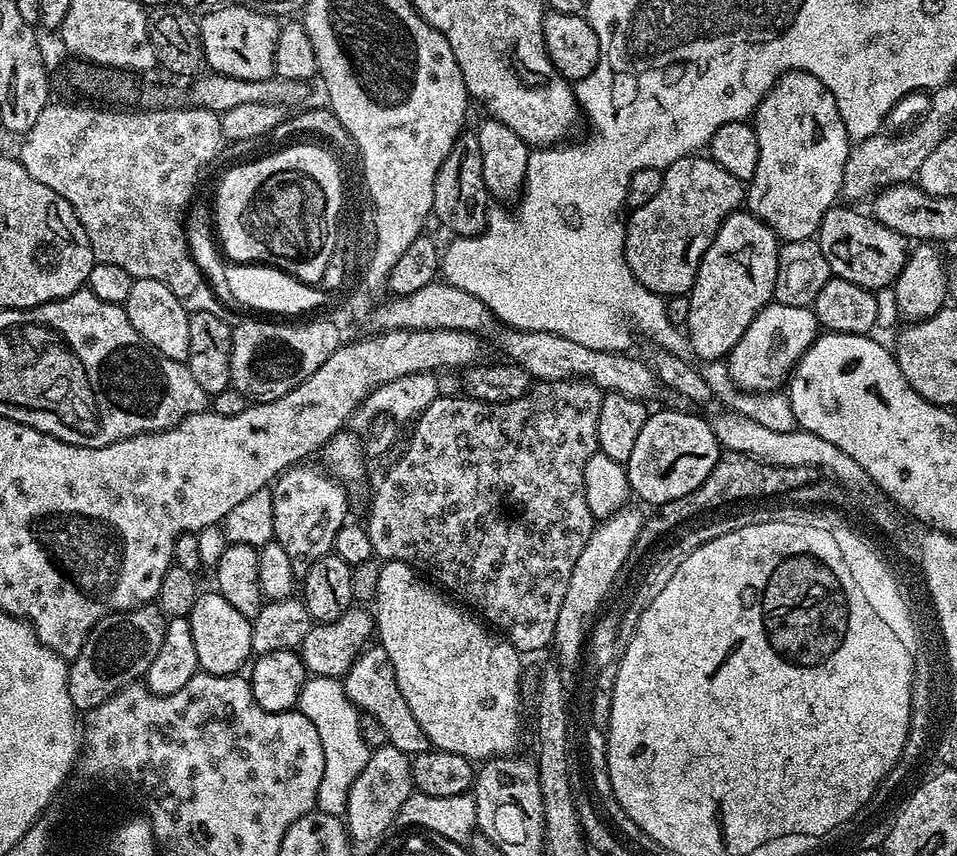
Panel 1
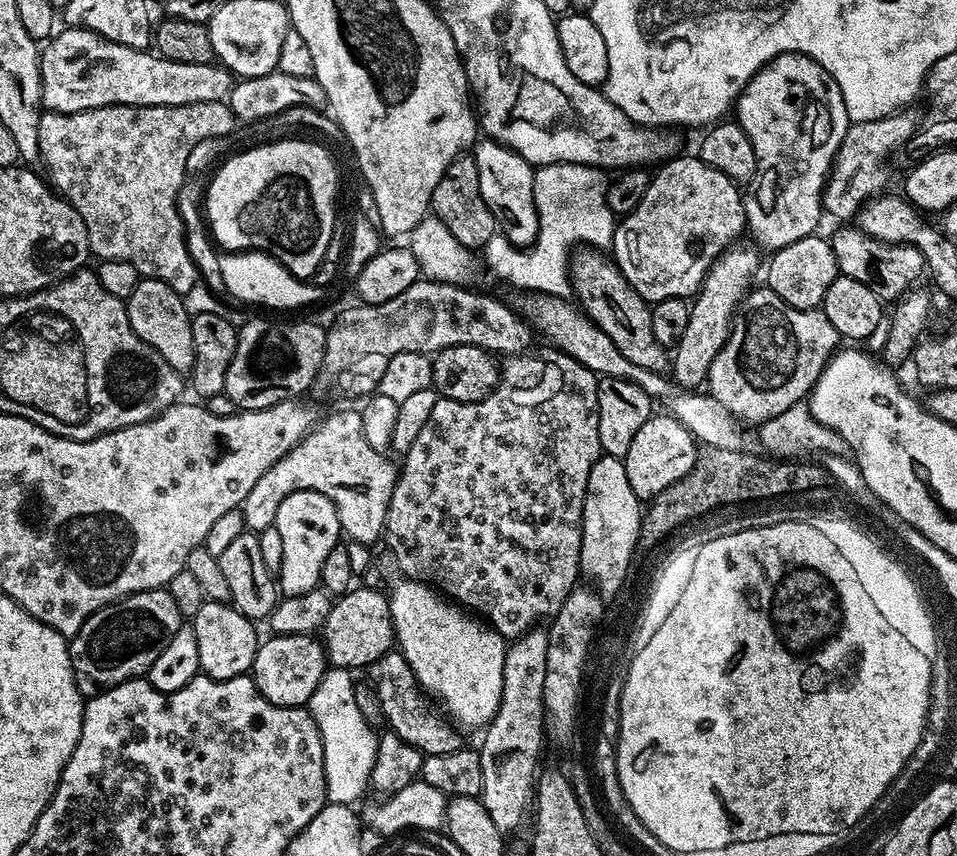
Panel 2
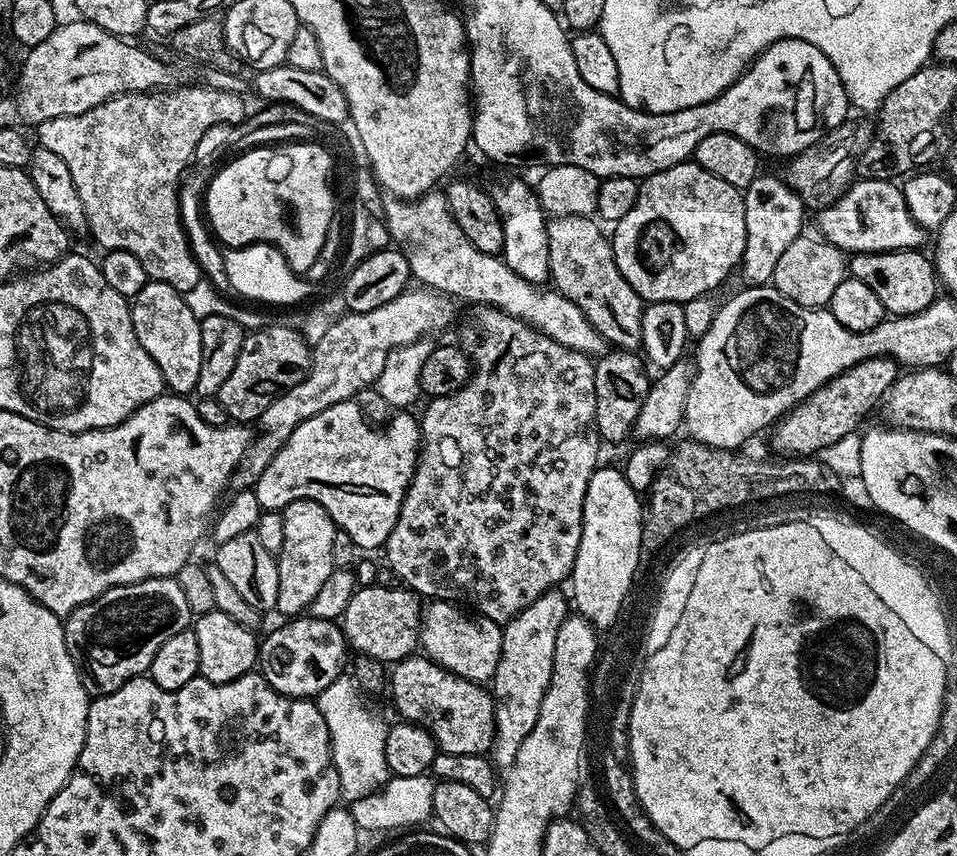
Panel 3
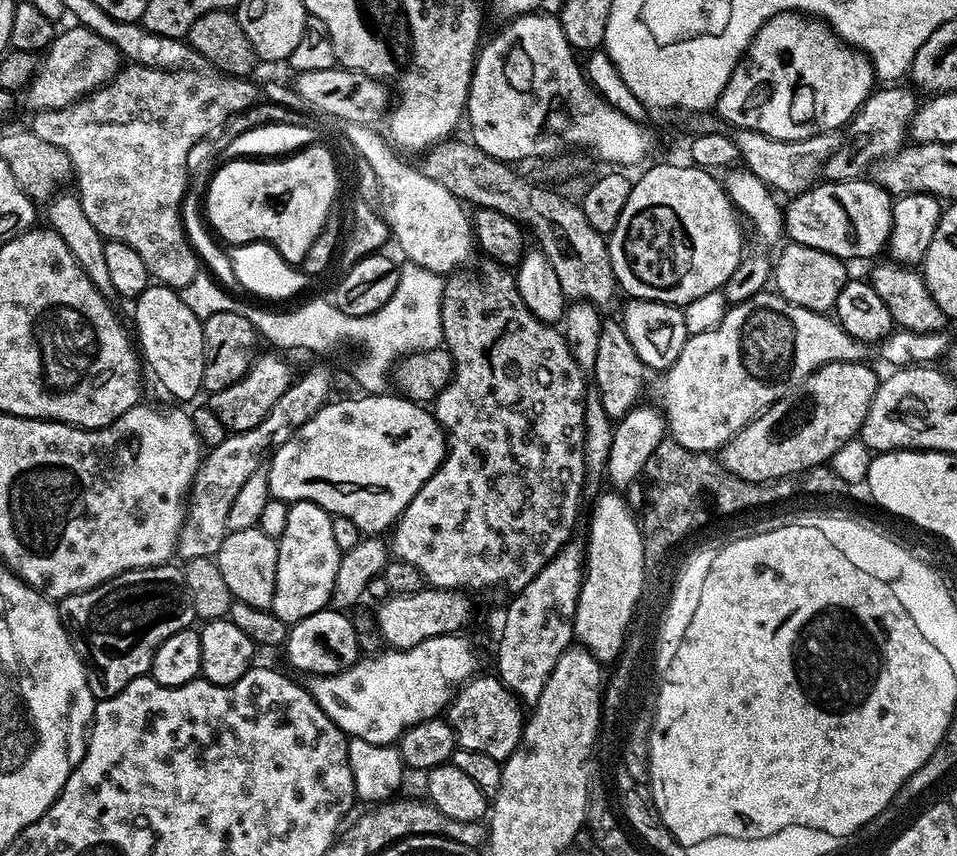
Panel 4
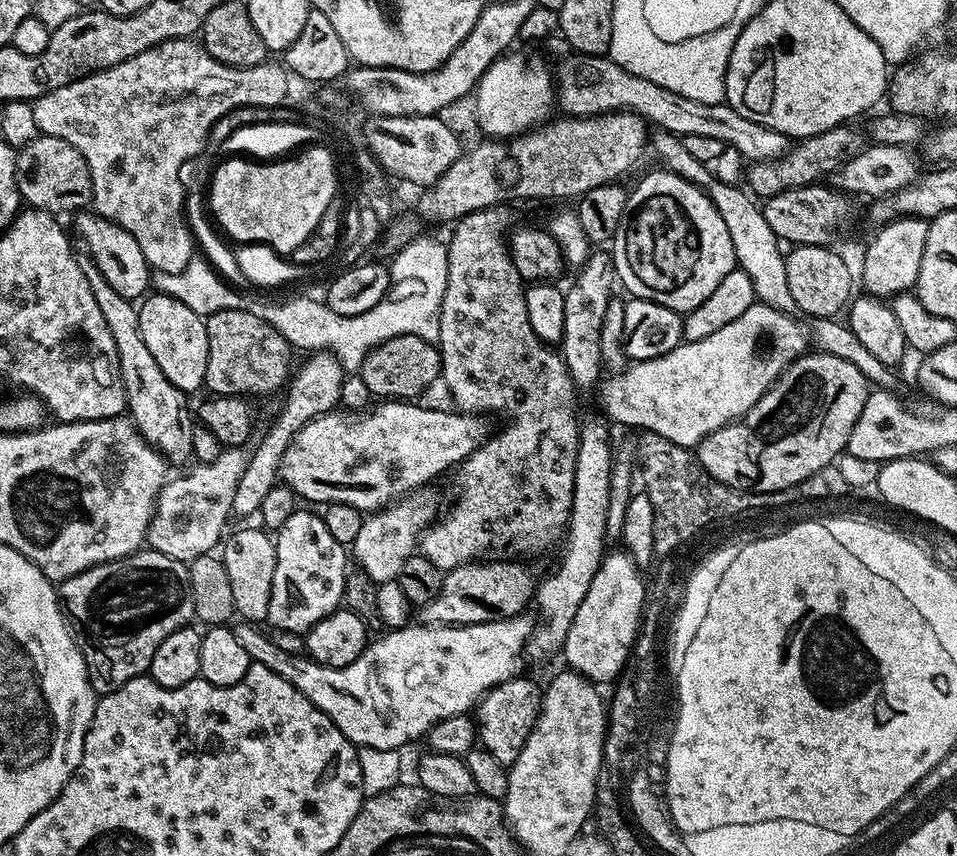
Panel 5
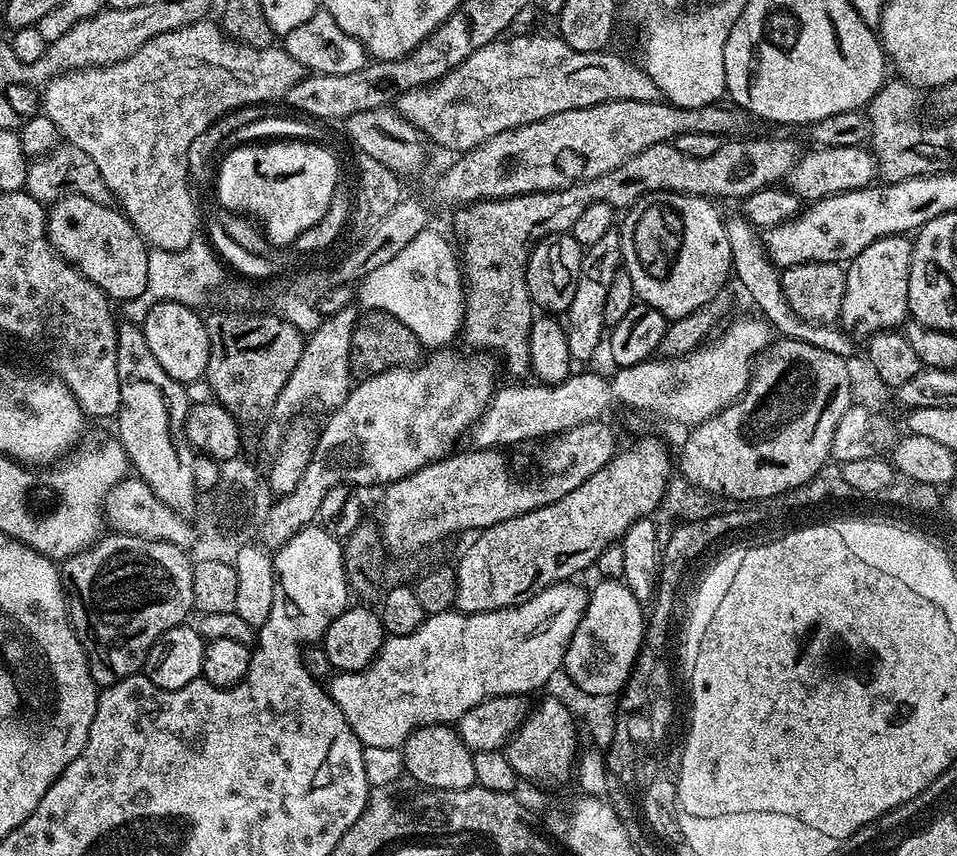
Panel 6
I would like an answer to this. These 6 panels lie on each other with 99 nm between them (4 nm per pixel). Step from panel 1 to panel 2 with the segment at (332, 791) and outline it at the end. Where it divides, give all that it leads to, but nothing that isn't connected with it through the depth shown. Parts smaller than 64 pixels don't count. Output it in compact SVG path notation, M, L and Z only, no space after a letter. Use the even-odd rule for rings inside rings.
M329 667L318 690L307 702L308 713L322 734L327 803L355 805L369 791L374 770L374 754L378 750L378 732L362 718L358 702L354 702L356 684L353 673L344 668Z

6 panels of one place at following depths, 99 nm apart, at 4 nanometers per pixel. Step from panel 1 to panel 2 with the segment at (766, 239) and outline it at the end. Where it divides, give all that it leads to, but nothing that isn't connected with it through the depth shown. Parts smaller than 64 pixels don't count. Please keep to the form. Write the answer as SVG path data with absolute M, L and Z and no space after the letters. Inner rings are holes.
M733 243L712 263L710 270L704 275L699 292L695 293L691 301L686 330L683 331L681 340L674 345L670 356L671 379L685 390L699 389L707 381L710 366L714 358L718 358L718 350L722 350L726 338L732 332L732 321L753 287L752 279L759 268L761 271L761 249L755 243L744 243Z

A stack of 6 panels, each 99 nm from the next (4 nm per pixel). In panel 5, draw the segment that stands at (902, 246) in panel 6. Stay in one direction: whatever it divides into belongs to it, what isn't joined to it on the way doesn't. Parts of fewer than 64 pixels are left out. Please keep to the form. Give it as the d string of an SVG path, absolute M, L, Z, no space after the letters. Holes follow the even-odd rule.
M899 216L896 220L883 225L880 232L868 244L864 252L864 265L858 268L858 276L864 279L863 291L869 296L877 298L891 298L900 295L901 292L912 292L916 287L918 270L922 267L922 250L926 250L926 234L928 233L929 221L917 216Z

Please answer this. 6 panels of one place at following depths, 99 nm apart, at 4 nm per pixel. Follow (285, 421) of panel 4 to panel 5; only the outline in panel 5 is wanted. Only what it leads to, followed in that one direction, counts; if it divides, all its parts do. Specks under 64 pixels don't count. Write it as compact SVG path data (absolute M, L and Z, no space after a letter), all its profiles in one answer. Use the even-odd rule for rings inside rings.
M244 446L224 448L218 458L214 458L214 462L196 464L193 472L177 480L169 479L160 489L160 498L156 501L156 513L148 527L147 547L151 551L166 554L166 558L185 562L209 555L215 549L212 547L216 543L217 547L225 535L224 527L233 515L234 492L246 470L249 455L249 449Z

